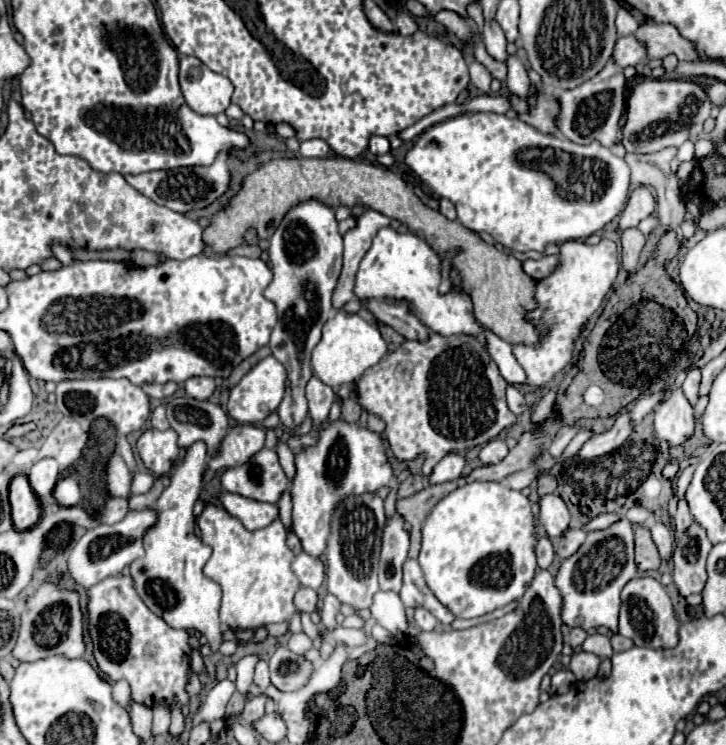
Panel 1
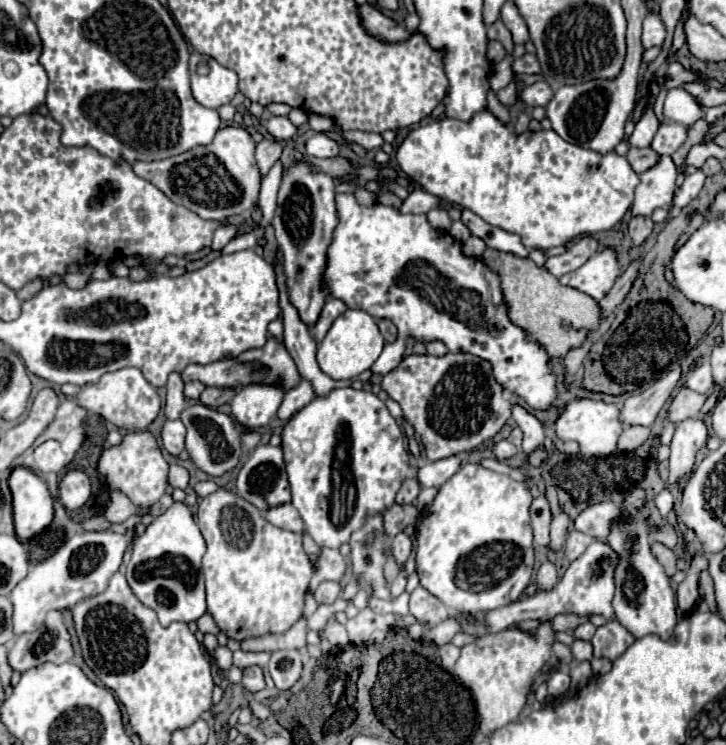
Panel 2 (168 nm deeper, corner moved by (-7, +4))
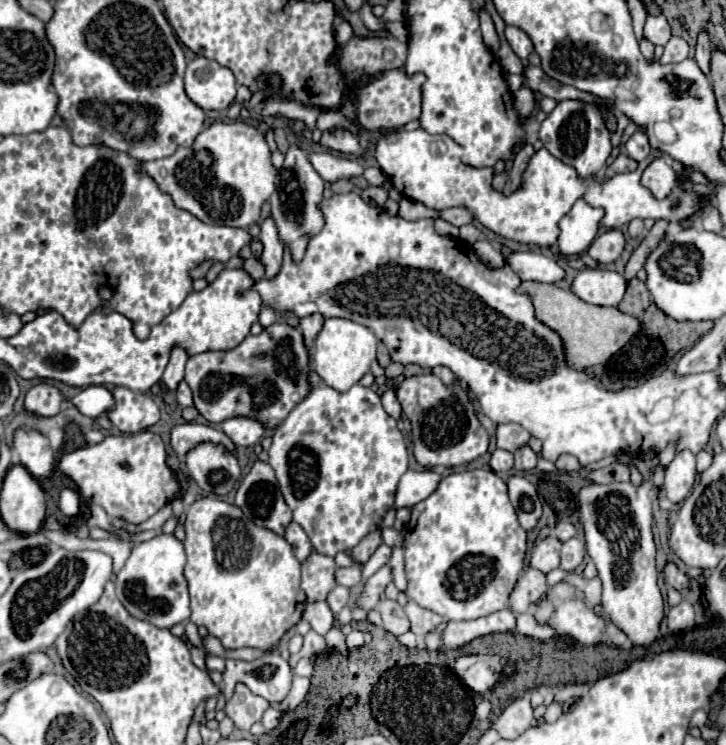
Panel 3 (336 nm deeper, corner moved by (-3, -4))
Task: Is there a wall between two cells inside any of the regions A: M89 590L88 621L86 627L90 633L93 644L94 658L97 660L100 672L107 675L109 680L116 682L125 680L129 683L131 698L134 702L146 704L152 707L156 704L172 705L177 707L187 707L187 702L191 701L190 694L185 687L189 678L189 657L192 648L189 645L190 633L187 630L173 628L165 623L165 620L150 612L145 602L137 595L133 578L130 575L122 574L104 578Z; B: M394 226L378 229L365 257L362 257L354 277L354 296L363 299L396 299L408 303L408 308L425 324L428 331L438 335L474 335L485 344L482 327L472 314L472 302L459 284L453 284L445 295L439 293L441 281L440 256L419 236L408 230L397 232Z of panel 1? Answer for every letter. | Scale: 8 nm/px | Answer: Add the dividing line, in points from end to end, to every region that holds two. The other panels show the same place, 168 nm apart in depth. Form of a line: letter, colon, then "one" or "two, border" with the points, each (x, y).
A: one
B: one

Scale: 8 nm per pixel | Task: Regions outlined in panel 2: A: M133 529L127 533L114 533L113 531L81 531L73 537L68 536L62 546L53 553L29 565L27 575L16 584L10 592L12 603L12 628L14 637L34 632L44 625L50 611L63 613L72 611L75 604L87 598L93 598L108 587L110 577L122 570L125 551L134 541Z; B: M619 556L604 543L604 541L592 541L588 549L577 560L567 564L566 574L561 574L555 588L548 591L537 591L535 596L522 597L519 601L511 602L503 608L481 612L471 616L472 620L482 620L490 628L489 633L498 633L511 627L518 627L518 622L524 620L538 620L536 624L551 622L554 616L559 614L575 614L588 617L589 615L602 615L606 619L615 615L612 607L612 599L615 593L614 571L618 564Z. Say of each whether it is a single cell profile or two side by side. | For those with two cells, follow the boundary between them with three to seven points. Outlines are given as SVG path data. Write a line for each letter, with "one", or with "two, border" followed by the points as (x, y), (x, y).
A: one
B: one

